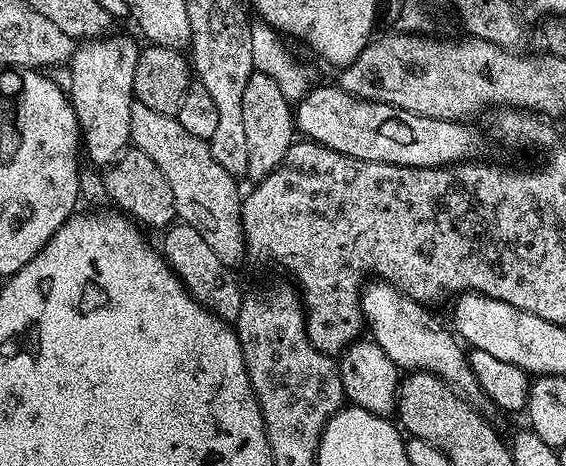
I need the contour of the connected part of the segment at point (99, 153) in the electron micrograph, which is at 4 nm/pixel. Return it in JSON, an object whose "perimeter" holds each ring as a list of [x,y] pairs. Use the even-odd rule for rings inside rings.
{"perimeter":[[[110,33],[104,38],[90,38],[82,41],[73,51],[73,57],[67,63],[69,70],[69,86],[67,93],[69,102],[73,105],[75,116],[79,120],[81,141],[84,153],[89,153],[89,158],[100,168],[108,168],[125,153],[131,139],[131,108],[134,104],[133,85],[135,84],[135,64],[139,60],[142,47],[137,46],[133,38],[125,34]]]}

